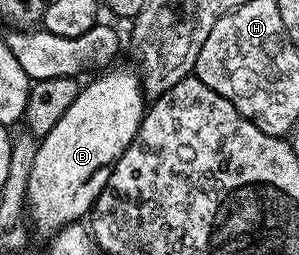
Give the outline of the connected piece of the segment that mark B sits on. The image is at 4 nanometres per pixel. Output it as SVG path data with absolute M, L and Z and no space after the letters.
M105 70L93 78L93 83L85 82L62 121L39 140L34 169L30 169L26 211L45 237L53 236L68 223L83 220L91 212L112 166L134 141L144 119L146 96L139 74L135 70L116 70Z

